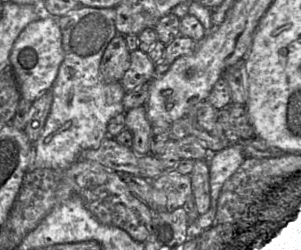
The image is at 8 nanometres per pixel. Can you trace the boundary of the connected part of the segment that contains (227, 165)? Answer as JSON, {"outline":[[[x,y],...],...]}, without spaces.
{"outline":[[[241,142],[229,144],[215,154],[211,154],[209,162],[211,207],[217,207],[223,185],[239,169],[246,158]]]}

